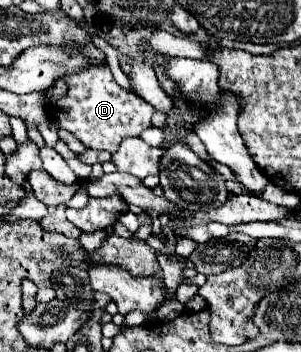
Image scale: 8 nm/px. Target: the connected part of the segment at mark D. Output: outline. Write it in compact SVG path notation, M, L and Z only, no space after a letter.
M104 67L94 69L82 69L78 73L70 73L62 77L68 91L64 99L58 99L48 109L50 121L56 125L56 129L70 131L78 141L82 141L84 147L116 153L118 145L126 137L138 137L144 129L152 127L152 111L154 107L146 103L142 97L138 97L132 91L122 89L114 77L112 71Z

